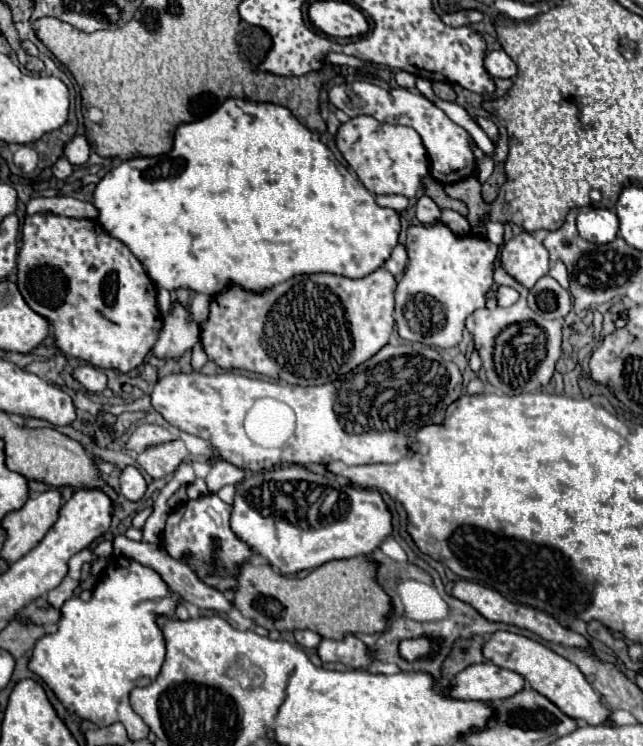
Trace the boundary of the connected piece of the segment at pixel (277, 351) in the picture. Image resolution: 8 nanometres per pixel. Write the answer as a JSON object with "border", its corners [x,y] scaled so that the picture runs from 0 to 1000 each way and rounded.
{"border":[[[589,359],[558,375],[524,367],[468,367],[409,391],[390,391],[356,378],[353,389],[328,399],[328,418],[325,426],[309,434],[309,453],[322,480],[347,496],[384,496],[459,517],[512,515],[574,483],[605,458],[614,437],[614,383],[614,373],[599,359]]]}

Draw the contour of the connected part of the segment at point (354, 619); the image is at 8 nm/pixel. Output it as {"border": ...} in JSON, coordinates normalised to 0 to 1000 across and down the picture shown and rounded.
{"border":[[[555,745],[543,751],[518,751],[502,756],[499,761],[487,764],[477,775],[446,775],[431,769],[428,761],[415,756],[384,756],[378,761],[378,772],[372,772],[372,788],[365,788],[362,812],[397,836],[415,845],[434,847],[459,847],[459,845],[487,845],[499,855],[533,858],[540,850],[586,850],[605,842],[605,823],[611,818],[608,802],[586,780],[586,753],[574,751],[571,745]]]}

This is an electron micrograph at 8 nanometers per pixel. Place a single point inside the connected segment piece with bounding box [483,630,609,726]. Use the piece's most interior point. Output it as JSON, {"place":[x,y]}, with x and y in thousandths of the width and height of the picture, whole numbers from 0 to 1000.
{"place":[872,913]}

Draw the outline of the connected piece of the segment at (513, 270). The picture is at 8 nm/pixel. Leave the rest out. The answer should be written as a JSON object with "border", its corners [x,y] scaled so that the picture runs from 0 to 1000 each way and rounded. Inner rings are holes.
{"border":[[[813,311],[782,327],[779,354],[804,378],[829,386],[832,378],[854,365],[854,340],[841,324]]]}

